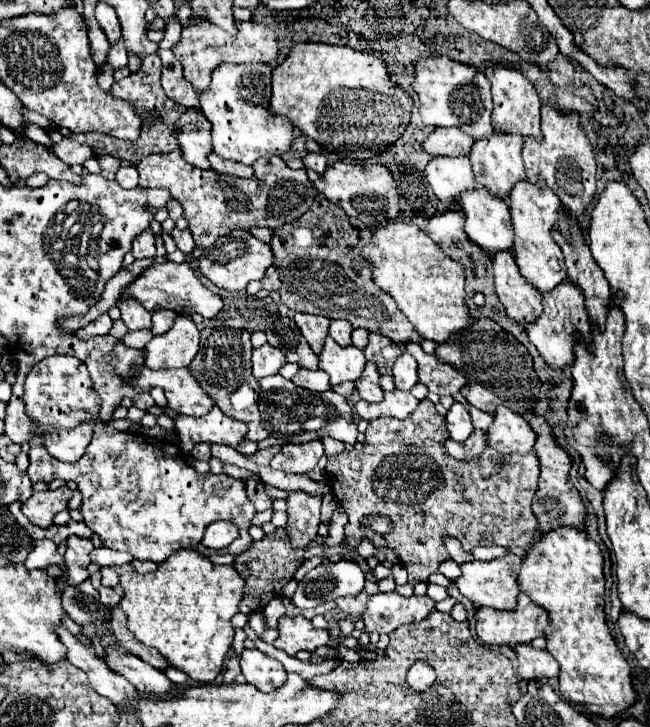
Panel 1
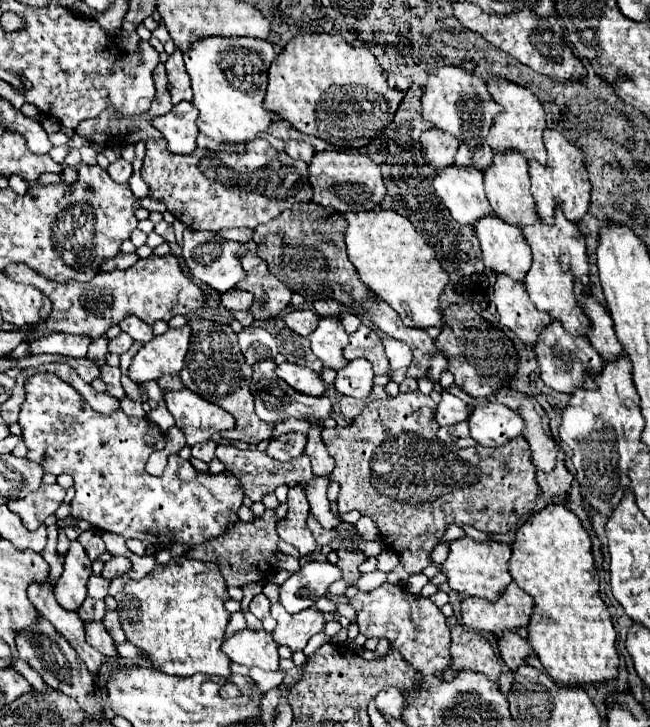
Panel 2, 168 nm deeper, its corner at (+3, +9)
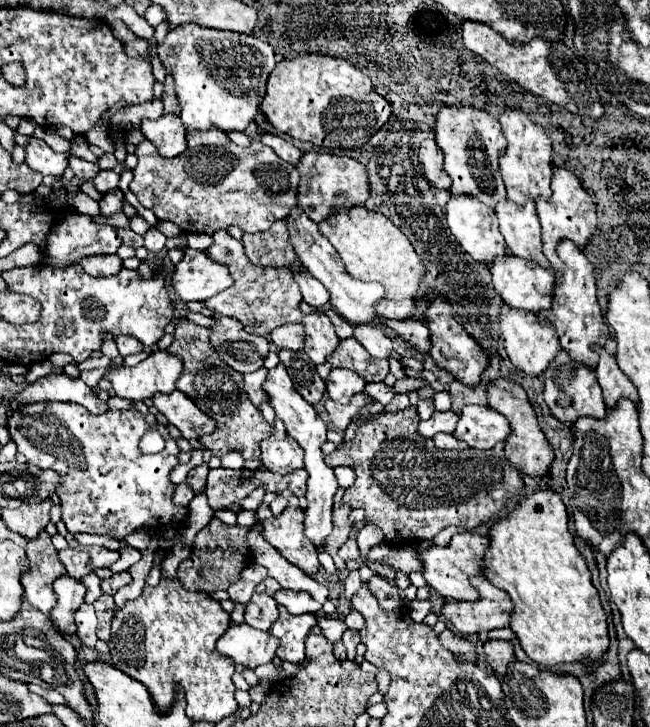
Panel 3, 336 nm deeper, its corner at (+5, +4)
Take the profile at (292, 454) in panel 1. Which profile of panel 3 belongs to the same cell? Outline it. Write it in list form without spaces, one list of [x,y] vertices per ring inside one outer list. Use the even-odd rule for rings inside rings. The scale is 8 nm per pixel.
[[[213,468],[209,470],[209,478],[207,478],[207,498],[209,498],[209,506],[213,510],[223,510],[231,504],[239,504],[243,498],[247,498],[255,488],[265,488],[265,492],[283,492],[283,490],[291,490],[295,496],[303,496],[305,494],[305,482],[307,482],[307,470],[299,468],[293,470],[291,474],[273,474],[269,470],[249,470],[249,468],[241,468],[241,470],[231,470],[231,468]]]

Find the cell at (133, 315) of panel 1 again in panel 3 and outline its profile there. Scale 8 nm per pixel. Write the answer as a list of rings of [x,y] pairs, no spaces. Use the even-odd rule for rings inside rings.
[[[121,334],[121,338],[115,338],[115,342],[117,342],[117,346],[119,346],[119,354],[121,354],[121,356],[137,354],[137,352],[143,350],[141,342],[137,342],[137,338],[133,338],[133,336],[125,336],[125,334]]]

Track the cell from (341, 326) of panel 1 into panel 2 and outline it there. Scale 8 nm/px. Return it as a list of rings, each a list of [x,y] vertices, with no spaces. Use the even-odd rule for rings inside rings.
[[[317,299],[313,301],[313,309],[317,311],[319,317],[329,317],[329,315],[339,317],[339,313],[345,311],[345,307],[335,299]]]

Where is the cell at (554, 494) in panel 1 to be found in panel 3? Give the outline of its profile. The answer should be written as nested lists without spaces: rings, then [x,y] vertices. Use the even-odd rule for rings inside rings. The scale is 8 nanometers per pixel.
[[[499,378],[499,380],[493,380],[493,382],[487,386],[487,400],[489,400],[489,406],[491,406],[493,410],[501,412],[501,414],[509,420],[509,424],[511,424],[511,428],[513,428],[513,432],[511,432],[509,438],[505,440],[505,456],[507,456],[507,460],[509,460],[519,472],[529,474],[529,476],[533,476],[533,478],[539,478],[539,480],[541,480],[541,478],[549,476],[549,468],[551,468],[551,464],[553,464],[555,454],[553,454],[551,444],[549,444],[547,438],[545,438],[545,434],[541,432],[541,428],[539,428],[539,424],[537,424],[535,410],[533,410],[533,406],[531,406],[531,402],[527,400],[525,390],[523,390],[517,382],[513,382],[513,380]]]

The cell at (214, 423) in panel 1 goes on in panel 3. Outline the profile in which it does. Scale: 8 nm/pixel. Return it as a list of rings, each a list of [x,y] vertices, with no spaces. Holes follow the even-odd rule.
[[[173,390],[171,394],[155,394],[153,404],[187,440],[201,438],[217,428],[217,422],[201,412],[195,402],[179,390]]]

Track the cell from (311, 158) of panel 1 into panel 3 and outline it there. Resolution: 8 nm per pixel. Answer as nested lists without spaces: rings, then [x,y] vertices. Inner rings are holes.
[[[265,132],[265,134],[261,136],[261,142],[267,144],[269,148],[273,148],[273,150],[277,152],[277,156],[283,158],[285,162],[289,162],[289,164],[297,164],[297,162],[301,160],[301,156],[303,156],[297,146],[293,146],[291,142],[287,142],[287,140],[283,140],[283,138],[275,136],[275,134],[267,134],[267,132]]]

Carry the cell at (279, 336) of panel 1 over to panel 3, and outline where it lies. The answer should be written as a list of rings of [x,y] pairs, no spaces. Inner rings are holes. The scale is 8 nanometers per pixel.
[[[279,350],[279,360],[285,364],[301,396],[307,402],[317,404],[325,392],[325,382],[317,374],[317,366],[309,360],[303,360],[301,352],[293,352],[293,350]]]

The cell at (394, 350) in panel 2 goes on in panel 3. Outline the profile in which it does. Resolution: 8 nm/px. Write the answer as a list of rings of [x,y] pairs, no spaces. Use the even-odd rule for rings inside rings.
[[[355,326],[353,336],[367,348],[373,358],[389,360],[393,356],[393,340],[375,326]]]

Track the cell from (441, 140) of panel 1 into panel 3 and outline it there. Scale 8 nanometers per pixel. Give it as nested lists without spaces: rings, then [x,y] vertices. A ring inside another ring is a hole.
[[[427,138],[419,146],[419,162],[423,166],[425,178],[435,186],[435,188],[449,188],[451,178],[443,170],[443,154],[441,148],[433,138]]]

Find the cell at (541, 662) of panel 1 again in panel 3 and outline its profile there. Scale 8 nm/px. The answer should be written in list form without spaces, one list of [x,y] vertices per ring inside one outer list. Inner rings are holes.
[[[489,640],[489,642],[485,642],[485,654],[487,654],[489,666],[497,674],[505,674],[507,666],[515,660],[513,644],[505,642],[505,640]]]

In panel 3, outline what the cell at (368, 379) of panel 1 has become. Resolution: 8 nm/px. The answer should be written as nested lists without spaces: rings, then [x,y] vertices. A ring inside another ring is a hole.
[[[333,368],[331,376],[327,380],[329,398],[339,404],[349,404],[351,398],[363,390],[365,390],[365,378],[361,378],[359,374],[353,374],[351,370]]]

